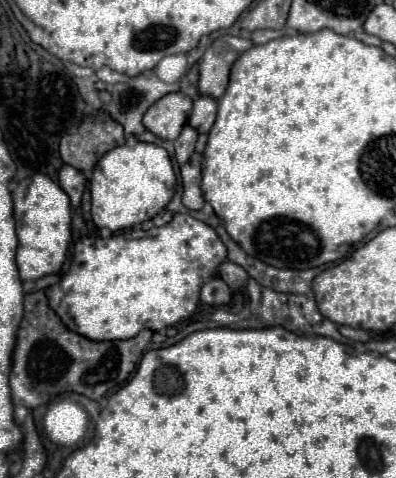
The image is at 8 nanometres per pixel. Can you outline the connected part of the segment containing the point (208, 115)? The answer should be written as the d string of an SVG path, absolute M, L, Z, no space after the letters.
M198 95L194 101L194 109L192 109L192 115L188 119L188 125L194 127L198 133L208 133L210 127L214 125L216 109L218 109L218 103L214 97Z

